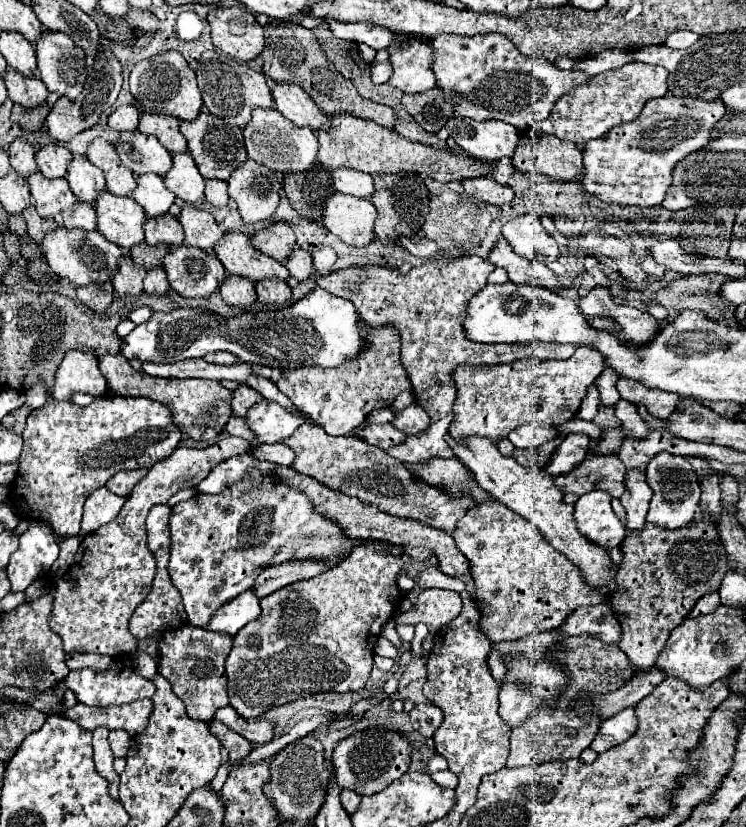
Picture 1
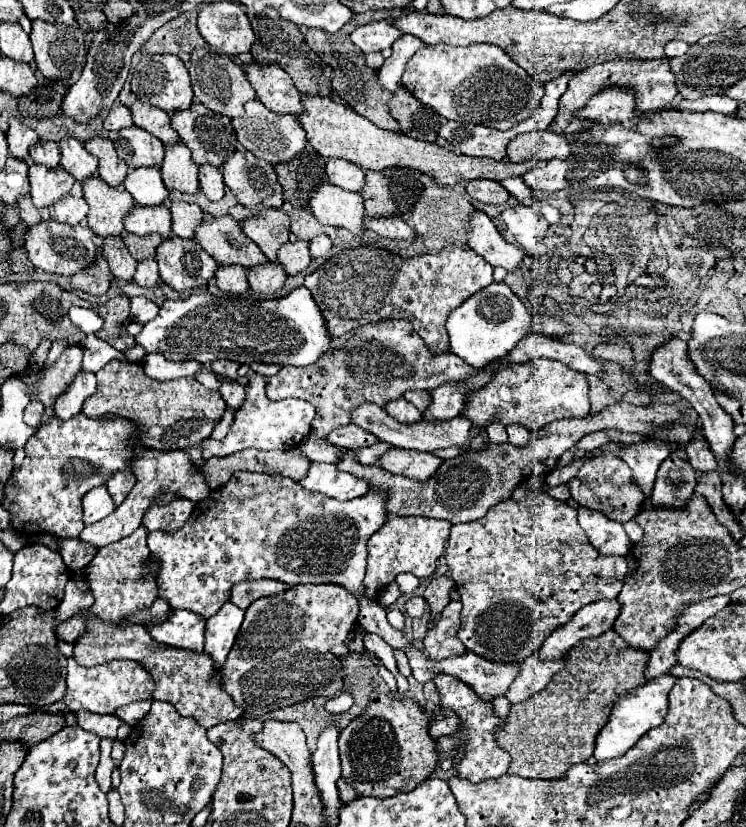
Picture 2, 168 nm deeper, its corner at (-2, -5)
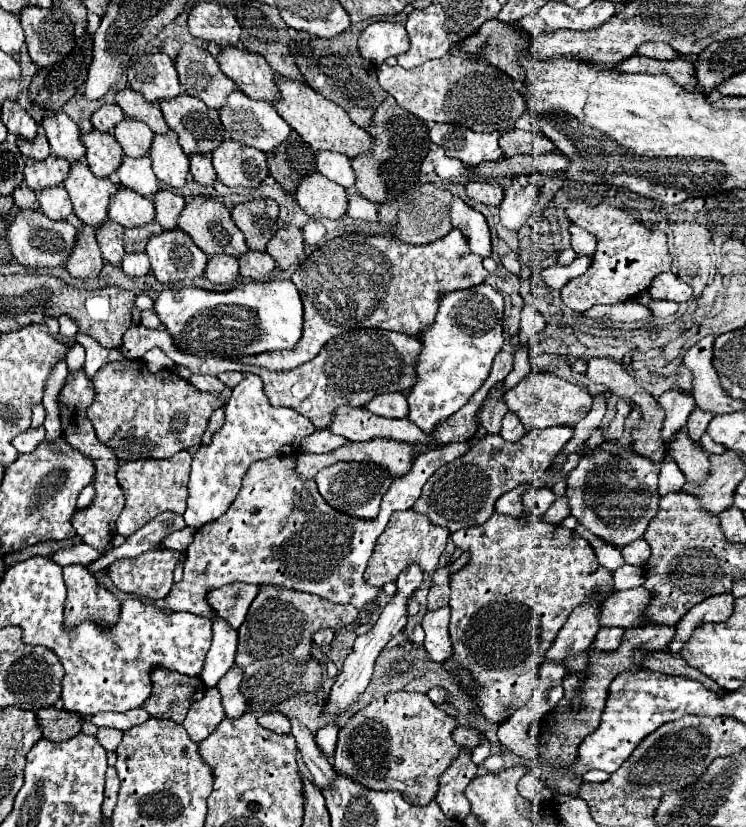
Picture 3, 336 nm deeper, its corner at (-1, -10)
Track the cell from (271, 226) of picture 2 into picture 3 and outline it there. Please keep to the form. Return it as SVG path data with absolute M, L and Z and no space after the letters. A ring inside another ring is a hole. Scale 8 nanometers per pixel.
M253 200L245 204L237 204L233 208L233 222L245 234L245 242L249 250L263 252L271 236L279 230L277 214L279 206L275 200Z

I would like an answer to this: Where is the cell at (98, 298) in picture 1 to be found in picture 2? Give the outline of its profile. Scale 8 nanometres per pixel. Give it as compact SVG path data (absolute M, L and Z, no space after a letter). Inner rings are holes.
M98 253L96 263L88 265L86 269L80 269L72 275L72 287L78 291L84 291L88 295L104 295L110 287L112 273L108 269L106 259Z

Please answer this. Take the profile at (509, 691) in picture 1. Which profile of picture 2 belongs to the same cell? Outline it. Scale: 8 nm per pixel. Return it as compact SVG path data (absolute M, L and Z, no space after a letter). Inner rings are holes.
M538 655L528 657L524 661L524 669L514 679L514 683L508 689L506 697L512 703L522 703L522 701L530 699L534 693L538 693L540 689L544 689L548 685L548 681L552 679L552 675L556 671L560 671L564 667L564 663L566 663L564 655L560 659L554 659L554 661L540 659Z

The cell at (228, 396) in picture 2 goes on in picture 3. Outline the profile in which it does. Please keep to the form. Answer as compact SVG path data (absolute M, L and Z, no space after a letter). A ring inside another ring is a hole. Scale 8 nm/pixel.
M193 374L189 380L195 388L203 390L203 392L211 392L211 394L221 394L225 390L223 382L217 376L201 376L201 374Z

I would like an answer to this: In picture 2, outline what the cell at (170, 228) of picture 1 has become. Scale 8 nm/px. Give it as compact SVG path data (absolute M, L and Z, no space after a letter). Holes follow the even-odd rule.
M134 205L130 213L124 217L124 229L134 235L160 233L162 237L170 237L172 221L168 215L168 207L166 205L156 205L156 207Z

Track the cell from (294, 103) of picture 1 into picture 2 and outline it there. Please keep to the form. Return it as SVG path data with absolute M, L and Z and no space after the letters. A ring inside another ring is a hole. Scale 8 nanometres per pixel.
M248 63L242 67L246 71L248 81L256 89L258 101L262 101L270 111L276 113L292 113L300 115L302 103L300 103L300 91L294 87L288 73L284 73L278 65L258 65Z

